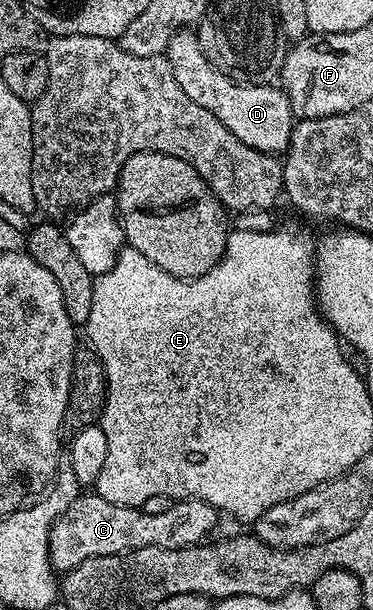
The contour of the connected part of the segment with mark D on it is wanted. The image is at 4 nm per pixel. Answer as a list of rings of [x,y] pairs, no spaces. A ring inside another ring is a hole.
[[[182,29],[173,34],[167,58],[171,73],[175,73],[175,81],[179,81],[179,89],[183,89],[195,105],[203,105],[203,109],[215,113],[215,117],[219,117],[219,121],[223,121],[223,125],[243,141],[243,145],[270,153],[288,151],[295,116],[284,90],[263,83],[239,83],[230,75],[223,74],[214,63],[207,61],[193,29]]]

